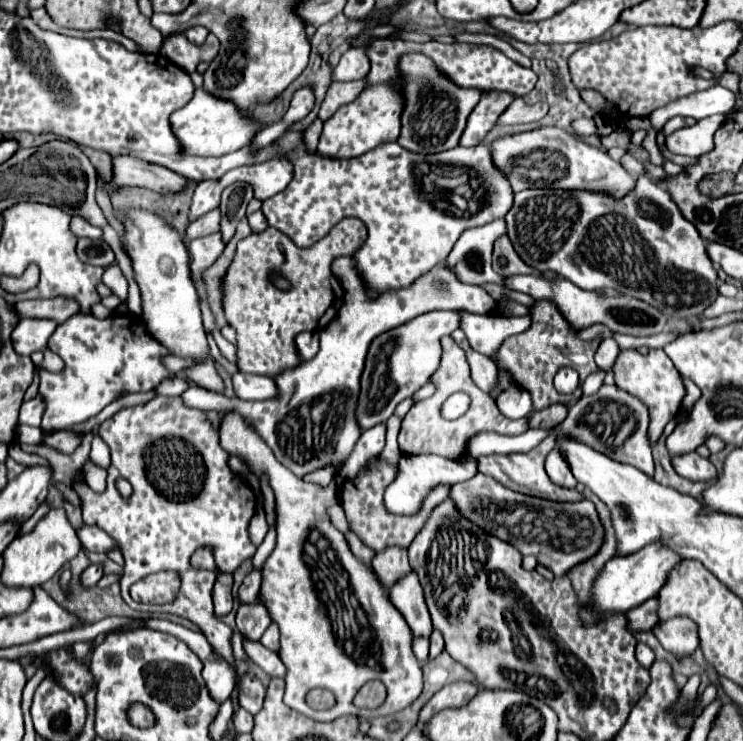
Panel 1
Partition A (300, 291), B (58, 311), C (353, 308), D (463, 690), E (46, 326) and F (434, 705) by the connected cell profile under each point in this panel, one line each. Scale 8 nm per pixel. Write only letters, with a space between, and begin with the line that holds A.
A
B
C
D F
E

